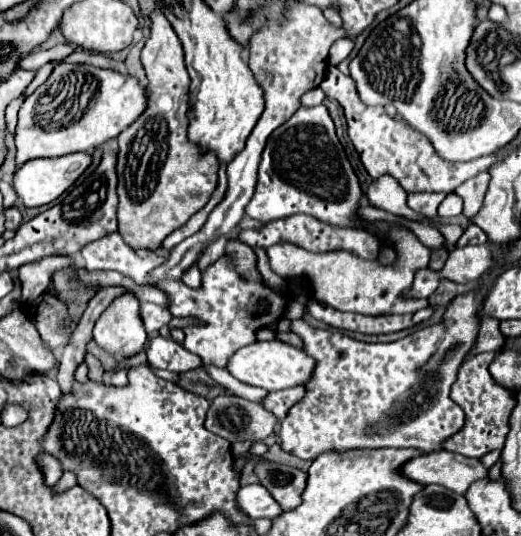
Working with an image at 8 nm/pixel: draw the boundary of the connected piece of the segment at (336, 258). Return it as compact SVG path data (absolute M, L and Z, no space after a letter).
M405 229L392 230L388 237L392 238L388 240L394 243L393 249L399 254L399 260L393 266L381 266L377 260L363 260L347 252L313 254L293 244L277 244L267 248L267 258L275 274L279 274L281 278L303 276L313 288L313 298L337 310L373 316L417 312L419 308L425 308L429 302L425 298L403 298L403 292L413 286L415 268L429 266L431 250L414 237L411 231Z

